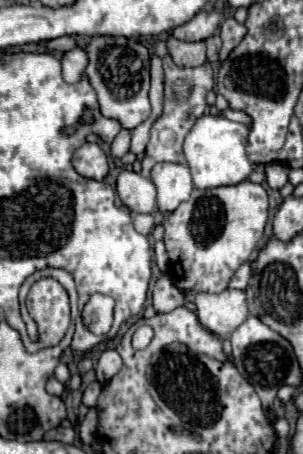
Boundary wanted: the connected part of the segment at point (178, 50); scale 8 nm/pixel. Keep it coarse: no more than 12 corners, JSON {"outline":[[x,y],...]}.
{"outline":[[170,35],[166,47],[178,67],[206,63],[204,41],[188,43]]}

